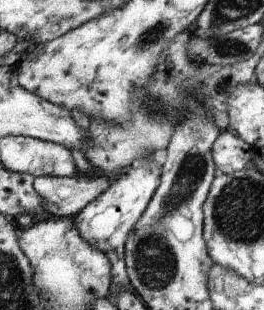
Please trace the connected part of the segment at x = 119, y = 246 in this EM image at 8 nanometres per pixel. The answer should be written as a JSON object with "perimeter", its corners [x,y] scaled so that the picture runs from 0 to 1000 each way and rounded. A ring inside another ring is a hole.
{"perimeter":[[[587,513],[553,539],[500,545],[485,558],[451,565],[420,587],[417,610],[386,623],[371,642],[330,661],[295,694],[280,700],[280,726],[295,732],[303,758],[371,810],[402,816],[417,835],[428,874],[428,916],[462,932],[485,932],[519,948],[489,894],[481,868],[481,784],[485,758],[508,745],[515,719],[557,681],[561,658],[606,597],[617,558],[614,513]]]}

